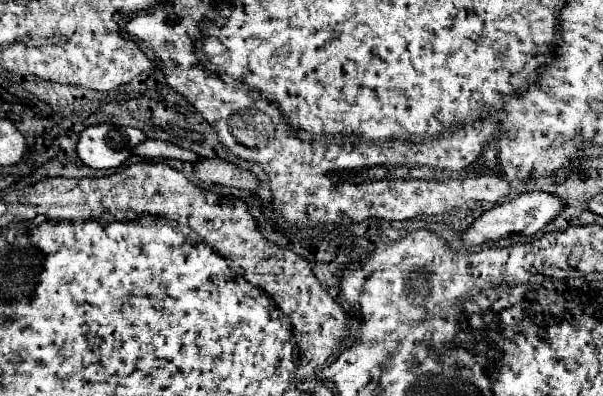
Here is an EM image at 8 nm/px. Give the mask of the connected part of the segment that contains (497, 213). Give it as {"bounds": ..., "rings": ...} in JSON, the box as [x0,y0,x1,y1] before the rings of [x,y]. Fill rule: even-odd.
{"bounds":[461,192,563,246],"rings":[[[527,192],[521,194],[505,204],[499,204],[487,212],[483,212],[463,234],[461,240],[467,246],[479,246],[485,242],[493,242],[493,240],[501,240],[507,238],[511,234],[521,234],[521,236],[533,236],[535,232],[539,232],[545,224],[549,224],[563,208],[563,202],[547,192]]]}

